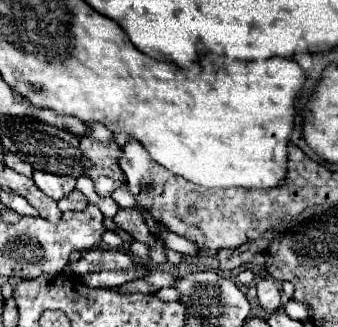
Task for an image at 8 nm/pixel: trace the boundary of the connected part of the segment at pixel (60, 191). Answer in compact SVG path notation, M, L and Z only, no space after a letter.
M34 172L34 182L36 186L48 194L54 200L60 200L64 196L68 196L74 190L74 178L68 176L56 176L56 174L48 174L48 172Z

